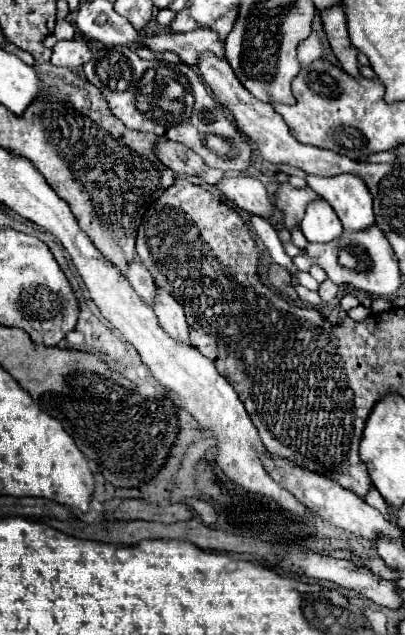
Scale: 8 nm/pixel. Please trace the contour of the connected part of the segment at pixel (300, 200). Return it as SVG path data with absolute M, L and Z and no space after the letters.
M279 184L277 192L275 192L275 208L281 212L281 218L269 218L269 224L273 228L285 228L289 232L293 232L295 228L299 228L299 222L303 220L303 212L307 208L307 204L319 200L319 196L309 188L293 188L291 184Z

